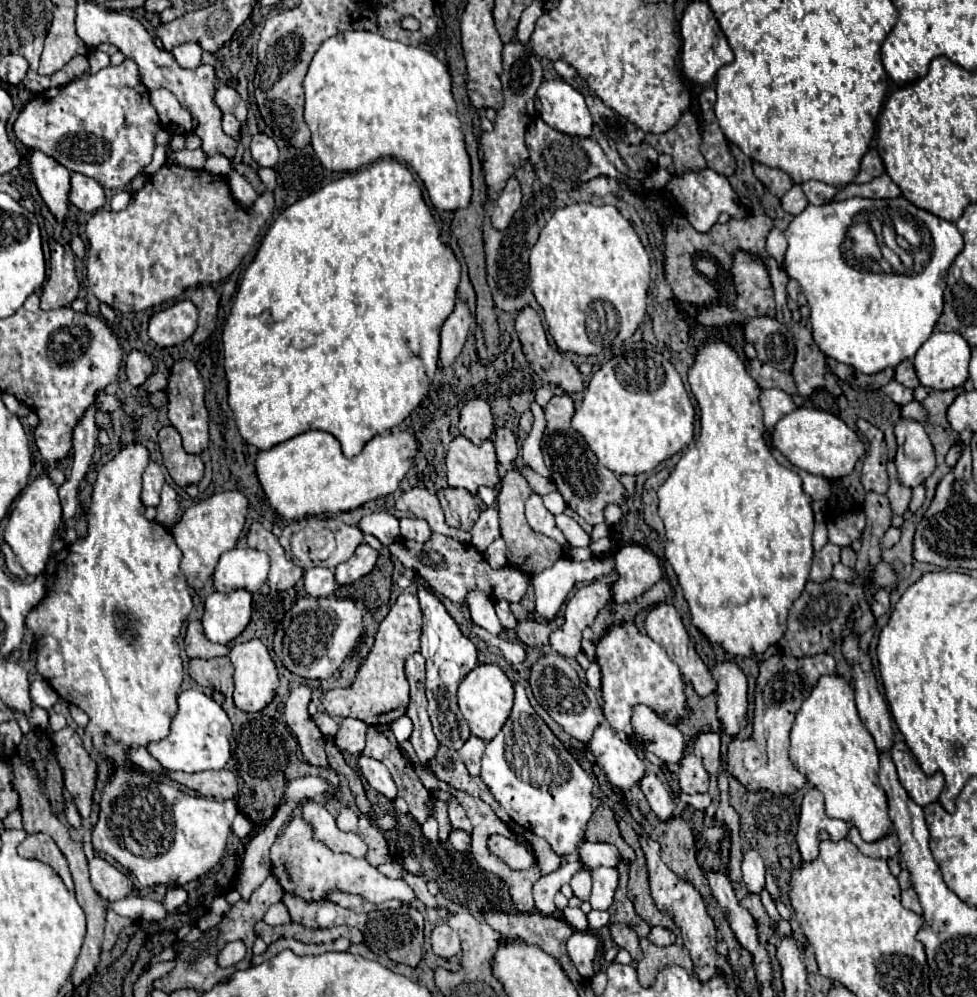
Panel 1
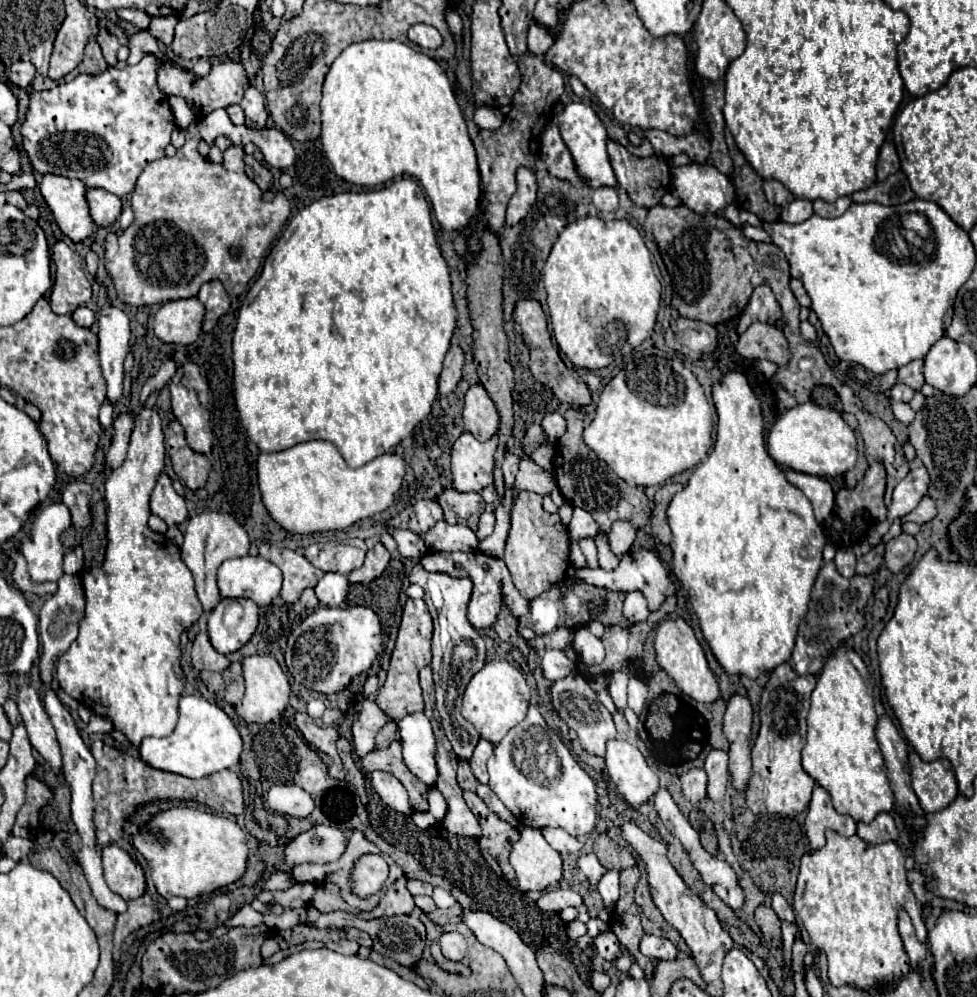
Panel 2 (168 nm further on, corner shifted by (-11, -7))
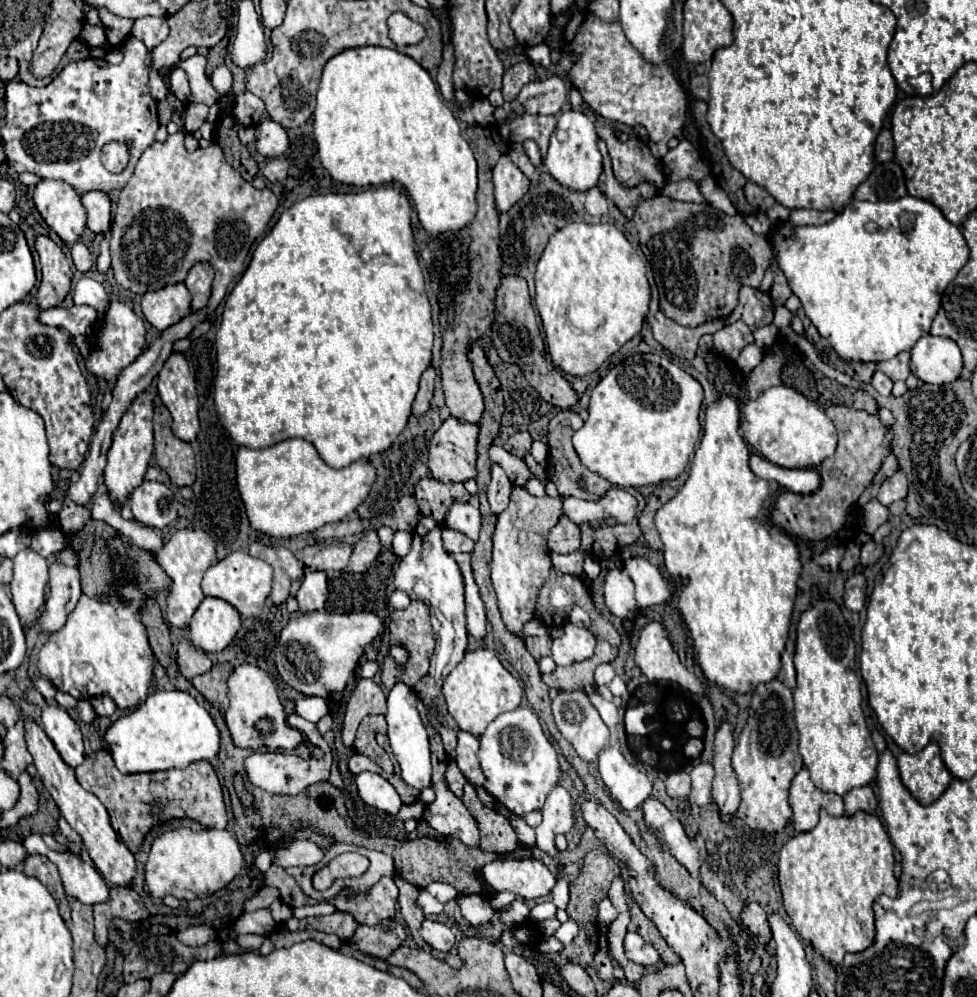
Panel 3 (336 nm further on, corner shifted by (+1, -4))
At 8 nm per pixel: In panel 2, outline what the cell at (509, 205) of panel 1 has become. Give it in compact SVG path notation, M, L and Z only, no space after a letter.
M518 168L516 182L518 182L518 190L510 198L506 212L506 226L516 226L536 202L538 184L536 184L536 176L528 168Z

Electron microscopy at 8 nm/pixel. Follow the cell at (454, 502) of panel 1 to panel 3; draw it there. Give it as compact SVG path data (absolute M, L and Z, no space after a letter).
M424 477L416 483L414 497L422 515L432 515L436 523L444 523L450 505L456 501L466 503L470 499L470 493L464 489L462 483L442 483L432 477Z

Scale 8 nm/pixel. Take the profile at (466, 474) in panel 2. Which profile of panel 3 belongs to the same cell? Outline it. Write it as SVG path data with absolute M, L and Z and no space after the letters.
M448 417L434 433L428 449L428 469L438 481L468 481L476 477L476 433L478 427L462 423L456 417Z

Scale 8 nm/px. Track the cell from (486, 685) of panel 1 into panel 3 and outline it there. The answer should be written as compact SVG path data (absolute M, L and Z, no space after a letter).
M490 649L466 651L464 659L444 679L442 693L446 697L448 713L454 717L458 727L476 737L480 737L480 733L484 733L488 723L494 721L500 713L516 709L522 699L520 683L512 677L510 671L504 669L500 659L496 657L496 653Z

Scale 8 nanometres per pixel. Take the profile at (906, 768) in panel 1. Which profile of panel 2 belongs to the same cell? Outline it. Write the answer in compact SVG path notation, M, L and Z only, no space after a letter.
M910 752L908 762L912 788L924 812L940 812L958 796L956 776L946 758L922 762L916 752Z

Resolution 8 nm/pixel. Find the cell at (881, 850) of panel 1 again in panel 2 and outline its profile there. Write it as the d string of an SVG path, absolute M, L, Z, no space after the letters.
M880 814L876 816L876 820L872 820L872 824L858 824L858 836L870 844L870 846L878 846L884 842L896 842L898 840L898 830L894 824L894 818L890 814Z

